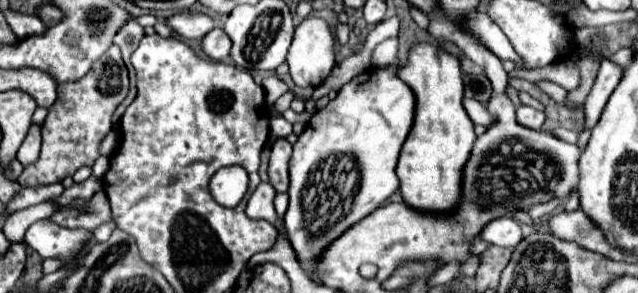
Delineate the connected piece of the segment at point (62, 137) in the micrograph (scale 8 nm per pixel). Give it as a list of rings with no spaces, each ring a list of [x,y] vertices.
[[[112,45],[76,83],[58,87],[58,97],[48,109],[42,125],[42,151],[36,163],[28,165],[20,175],[22,187],[58,183],[82,165],[92,165],[98,157],[100,139],[112,129],[112,113],[128,95],[128,71],[120,55],[120,47]]]

